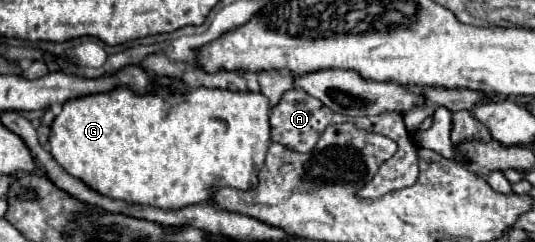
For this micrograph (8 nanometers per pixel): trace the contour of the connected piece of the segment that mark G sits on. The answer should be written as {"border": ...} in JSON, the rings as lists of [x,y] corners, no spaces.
{"border":[[[199,87],[183,95],[157,93],[137,97],[129,89],[87,95],[67,101],[55,117],[49,135],[53,159],[73,177],[111,199],[141,203],[159,209],[183,209],[213,199],[217,187],[253,189],[257,173],[265,163],[269,137],[269,101],[261,93],[235,93]]]}

